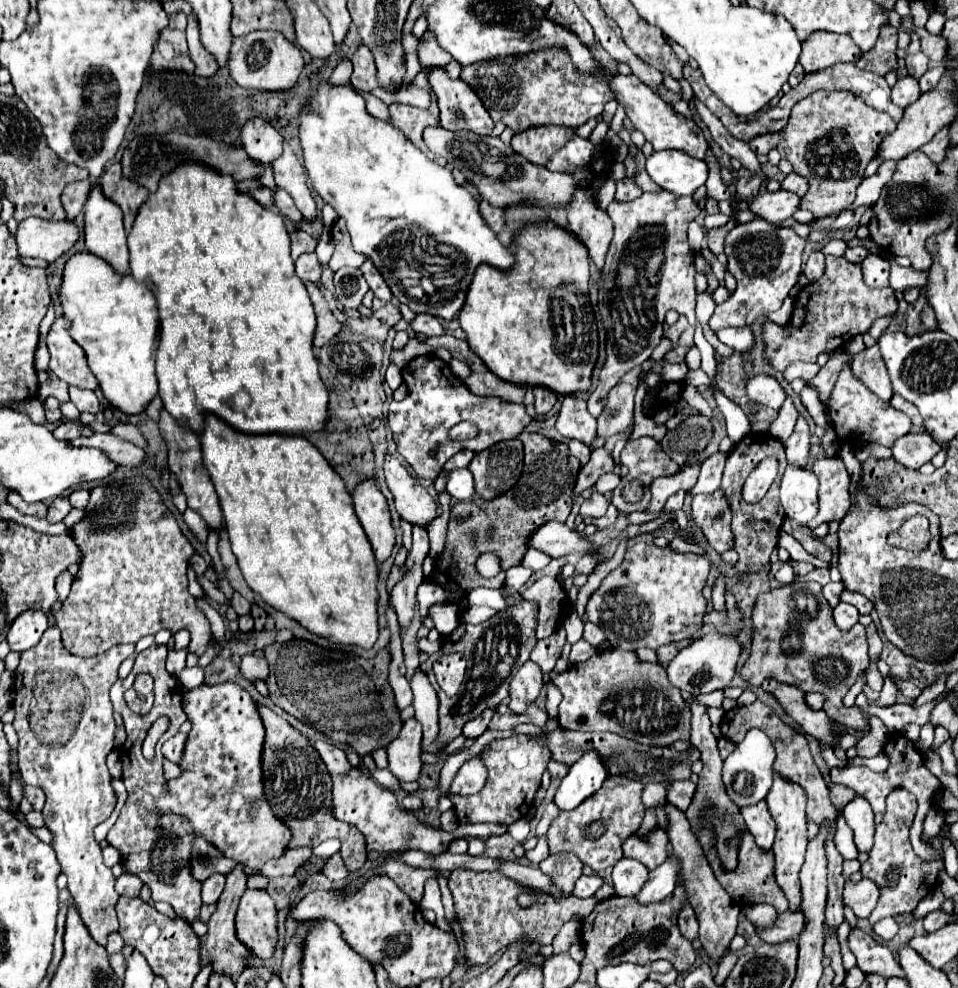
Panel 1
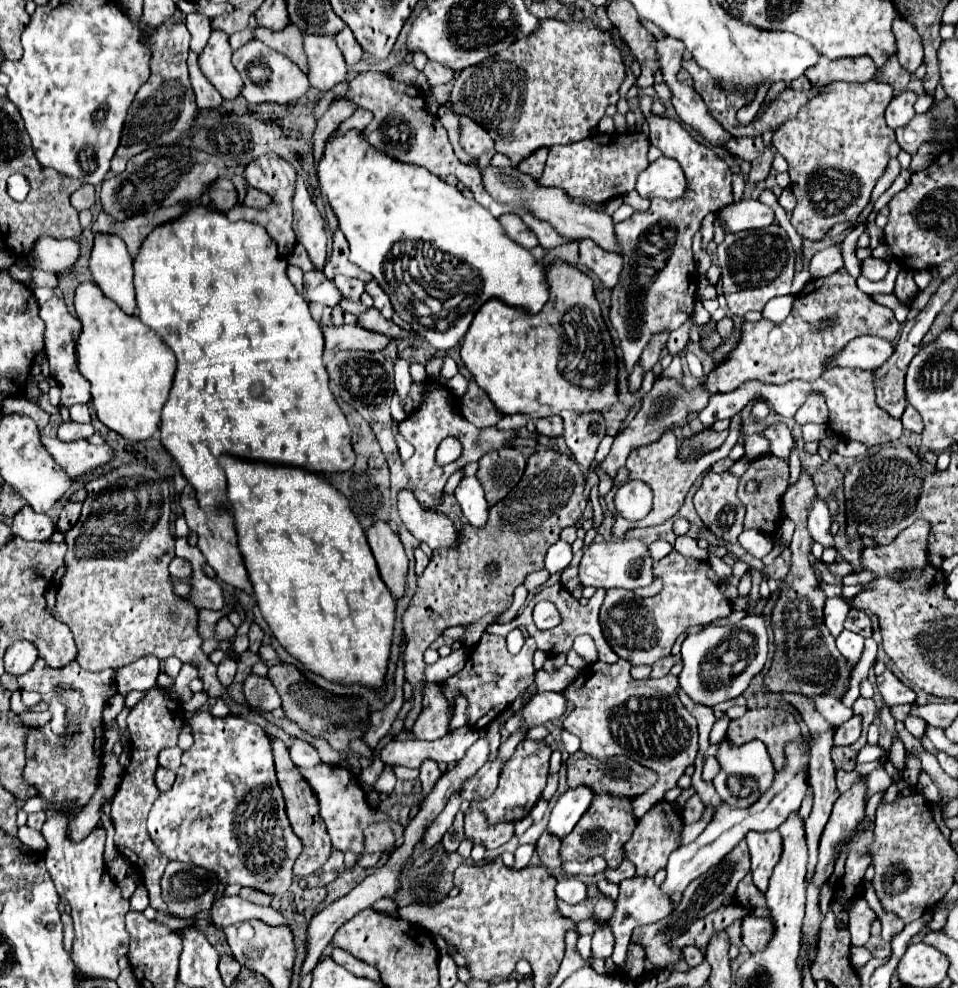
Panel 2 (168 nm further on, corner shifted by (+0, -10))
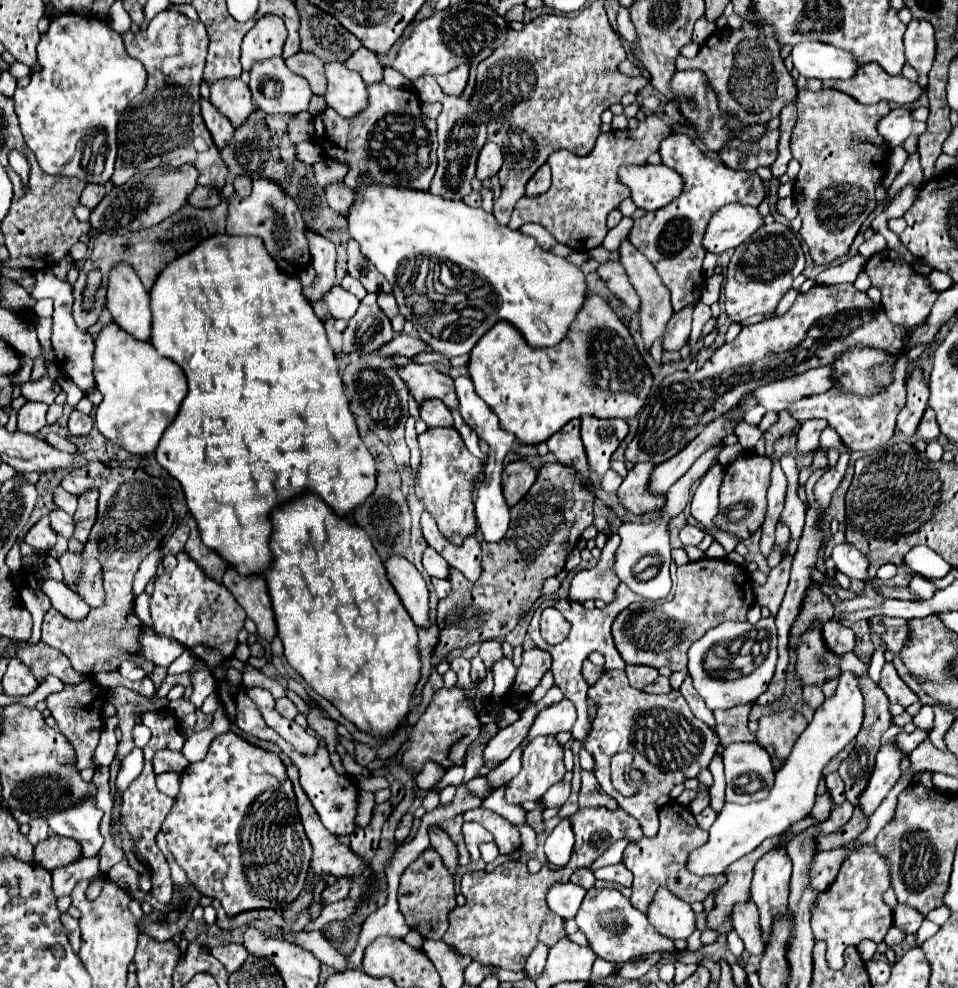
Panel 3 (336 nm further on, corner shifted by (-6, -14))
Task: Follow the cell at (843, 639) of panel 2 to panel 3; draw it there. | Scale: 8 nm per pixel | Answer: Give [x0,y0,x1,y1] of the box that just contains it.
[687,672,863,876]

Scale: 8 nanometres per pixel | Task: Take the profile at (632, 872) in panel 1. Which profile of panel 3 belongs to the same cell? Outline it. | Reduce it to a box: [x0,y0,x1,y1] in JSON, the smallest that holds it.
[647,888,695,940]

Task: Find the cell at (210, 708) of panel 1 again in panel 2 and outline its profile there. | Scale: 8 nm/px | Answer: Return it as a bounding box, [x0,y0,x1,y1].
[147,710,301,894]

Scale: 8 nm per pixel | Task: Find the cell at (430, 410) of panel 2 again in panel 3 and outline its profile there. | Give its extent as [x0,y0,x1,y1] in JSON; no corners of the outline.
[417,428,483,546]

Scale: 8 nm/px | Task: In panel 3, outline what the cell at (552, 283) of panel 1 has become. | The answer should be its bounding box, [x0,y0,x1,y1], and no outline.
[467,294,653,446]

